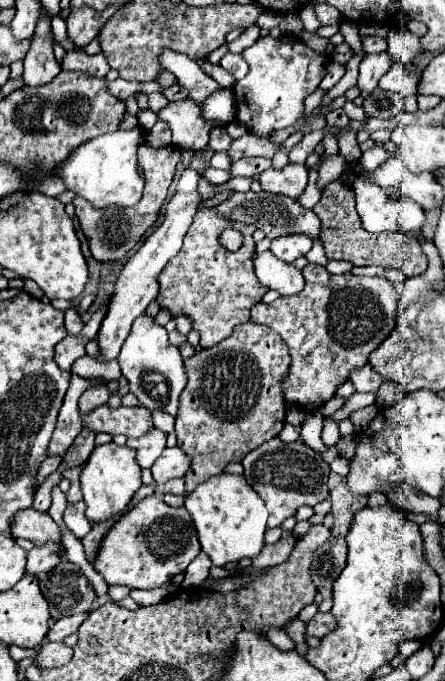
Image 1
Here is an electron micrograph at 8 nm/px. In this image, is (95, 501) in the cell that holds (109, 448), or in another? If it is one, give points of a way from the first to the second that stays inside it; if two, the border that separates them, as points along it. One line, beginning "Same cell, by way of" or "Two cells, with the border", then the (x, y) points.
Same cell, by way of (103, 479)

